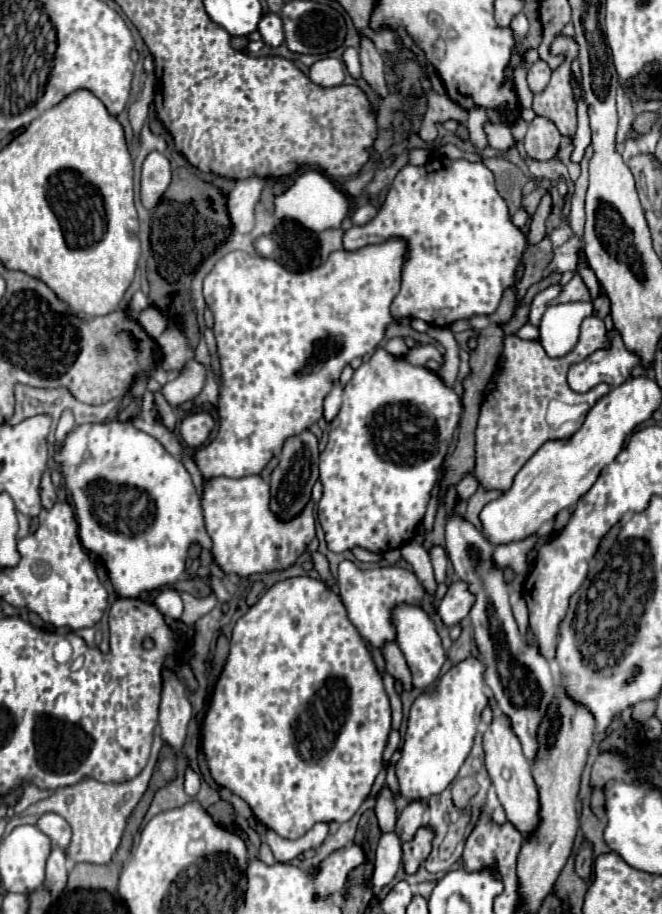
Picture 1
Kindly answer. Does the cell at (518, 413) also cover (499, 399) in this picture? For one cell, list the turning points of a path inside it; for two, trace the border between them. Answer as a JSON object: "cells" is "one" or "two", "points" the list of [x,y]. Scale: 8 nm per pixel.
{"cells":"one","points":[[513,419]]}

